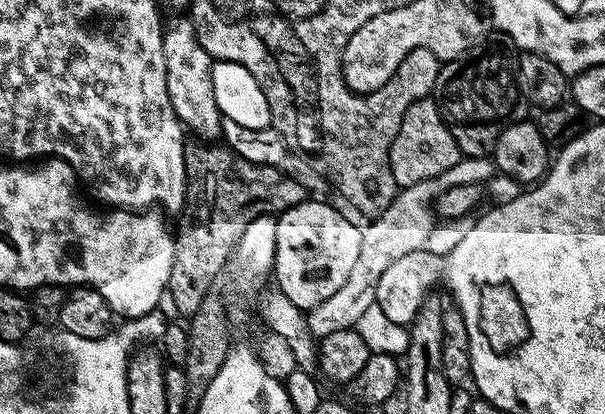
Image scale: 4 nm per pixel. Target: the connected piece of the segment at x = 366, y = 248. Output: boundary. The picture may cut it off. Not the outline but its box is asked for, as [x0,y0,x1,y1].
[304,156,495,337]

